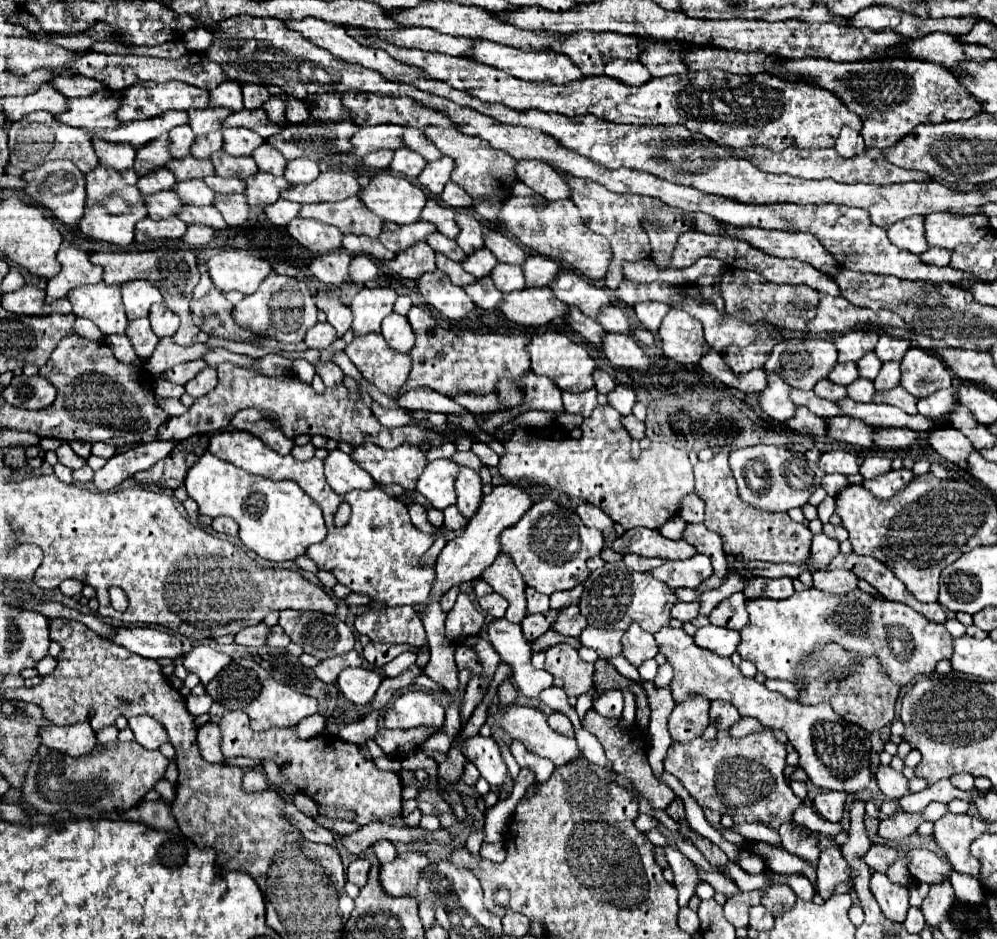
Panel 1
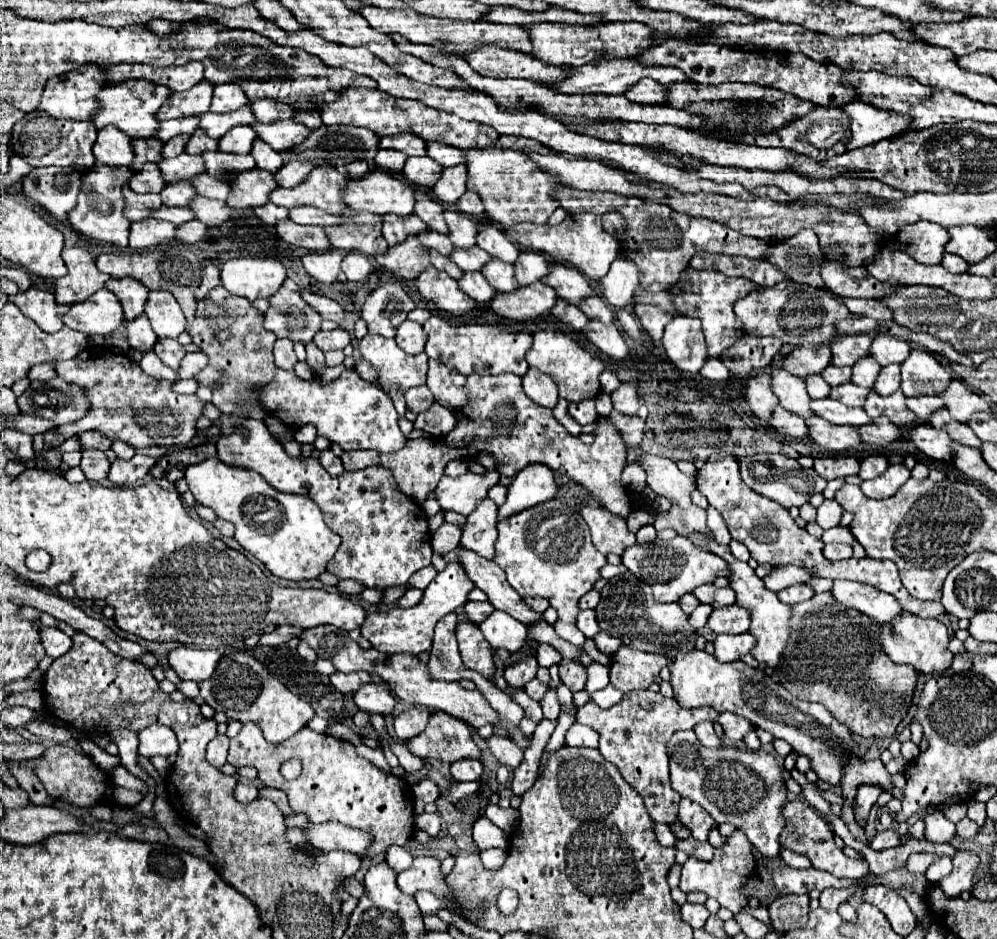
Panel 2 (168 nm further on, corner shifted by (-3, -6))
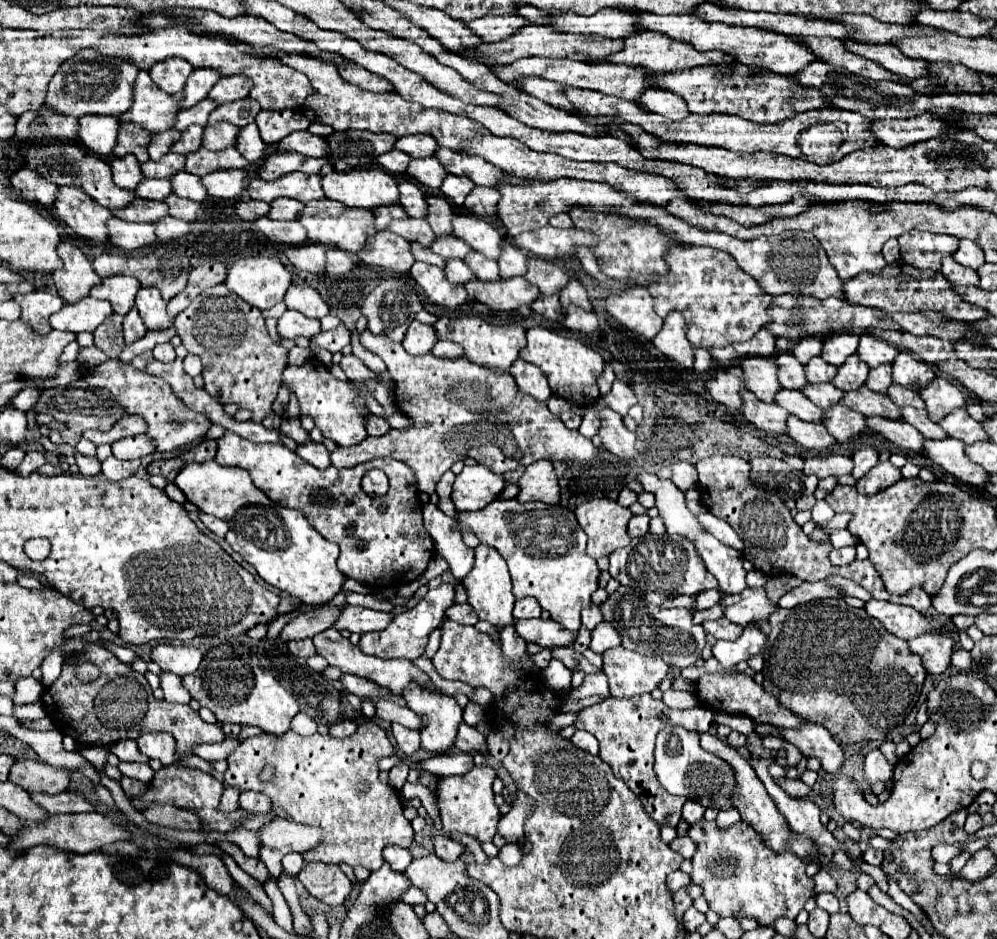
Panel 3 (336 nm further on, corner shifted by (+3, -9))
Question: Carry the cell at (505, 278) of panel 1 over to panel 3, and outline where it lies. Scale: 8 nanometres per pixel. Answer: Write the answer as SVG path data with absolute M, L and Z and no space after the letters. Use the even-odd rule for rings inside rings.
M471 251L471 253L465 257L465 263L473 269L475 277L481 279L481 281L497 281L497 279L499 279L499 267L497 267L497 261L485 257L483 253Z

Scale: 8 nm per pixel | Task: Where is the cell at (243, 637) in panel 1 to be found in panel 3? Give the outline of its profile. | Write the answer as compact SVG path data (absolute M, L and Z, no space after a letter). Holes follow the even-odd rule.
M321 607L315 611L305 611L299 613L297 617L293 617L281 631L281 639L283 641L291 641L291 639L305 639L305 637L313 637L329 627L333 627L333 623L339 619L339 613L343 609L341 607Z

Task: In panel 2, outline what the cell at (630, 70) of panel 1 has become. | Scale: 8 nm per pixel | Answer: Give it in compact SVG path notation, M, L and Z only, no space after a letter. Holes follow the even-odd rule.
M641 78L637 84L629 86L625 98L639 104L663 104L665 102L665 86L653 82L651 78Z

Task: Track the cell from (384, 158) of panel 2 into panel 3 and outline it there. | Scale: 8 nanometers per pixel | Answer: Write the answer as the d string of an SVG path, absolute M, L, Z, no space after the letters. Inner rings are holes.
M397 149L389 151L389 153L383 153L383 157L379 157L379 167L383 167L385 171L393 173L393 175L403 175L407 171L407 165L409 165L411 157L407 157L407 153L401 153Z

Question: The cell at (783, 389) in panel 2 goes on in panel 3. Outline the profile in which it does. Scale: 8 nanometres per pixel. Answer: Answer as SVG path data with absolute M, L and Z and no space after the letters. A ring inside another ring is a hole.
M747 357L747 361L741 361L739 367L743 369L741 379L745 387L761 401L773 401L775 393L781 389L775 361L771 357Z

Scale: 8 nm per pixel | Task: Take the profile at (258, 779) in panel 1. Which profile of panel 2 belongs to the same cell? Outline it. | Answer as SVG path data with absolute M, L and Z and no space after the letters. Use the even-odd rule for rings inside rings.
M239 782L235 788L235 798L239 802L253 802L259 796L259 788L255 786L255 782Z

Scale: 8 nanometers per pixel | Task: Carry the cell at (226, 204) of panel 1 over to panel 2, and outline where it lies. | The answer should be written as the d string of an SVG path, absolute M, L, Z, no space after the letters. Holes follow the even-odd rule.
M197 196L193 200L191 210L197 214L197 220L205 222L207 226L221 226L223 222L231 220L231 216L233 216L233 208L229 208L227 202L209 200L203 196Z

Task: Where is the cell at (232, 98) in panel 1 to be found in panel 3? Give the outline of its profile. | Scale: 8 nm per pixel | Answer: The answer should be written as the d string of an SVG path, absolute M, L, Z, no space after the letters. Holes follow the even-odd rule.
M235 75L235 77L221 77L215 87L211 89L209 97L215 99L219 105L227 103L227 101L237 101L237 99L245 99L251 91L251 81L243 75Z

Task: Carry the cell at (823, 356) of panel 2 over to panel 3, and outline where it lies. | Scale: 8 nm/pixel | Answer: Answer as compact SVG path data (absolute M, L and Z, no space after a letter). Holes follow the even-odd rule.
M805 337L793 347L793 353L801 363L807 363L811 357L817 357L821 353L821 339Z

